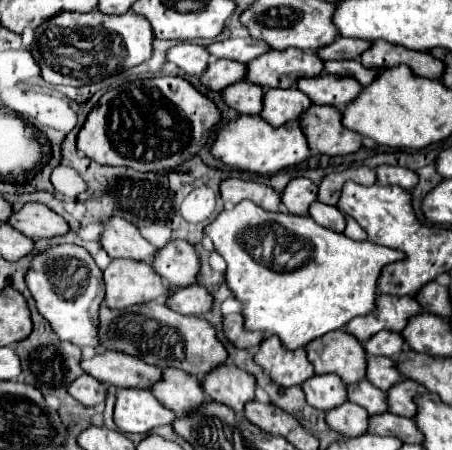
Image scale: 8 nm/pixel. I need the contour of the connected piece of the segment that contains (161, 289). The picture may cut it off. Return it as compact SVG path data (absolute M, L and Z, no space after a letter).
M113 260L103 276L107 284L105 306L109 310L169 298L173 292L149 264L137 260Z

